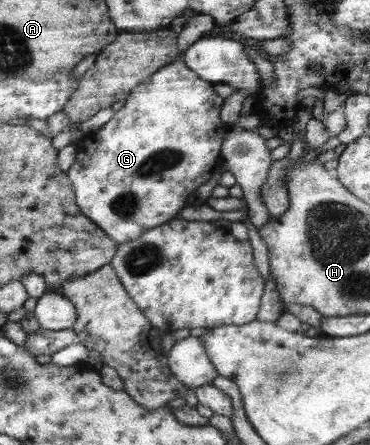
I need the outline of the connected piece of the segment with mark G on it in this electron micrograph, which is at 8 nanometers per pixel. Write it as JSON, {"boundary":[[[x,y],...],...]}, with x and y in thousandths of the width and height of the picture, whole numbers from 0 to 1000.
{"boundary":[[[495,135],[414,162],[362,193],[335,238],[308,252],[268,294],[211,317],[200,364],[176,391],[195,409],[214,470],[284,519],[314,553],[465,494],[486,470],[511,461],[500,456],[503,443],[549,416],[589,373],[595,324],[616,292],[597,265],[600,243],[603,220],[581,209],[570,184],[543,178]]]}

